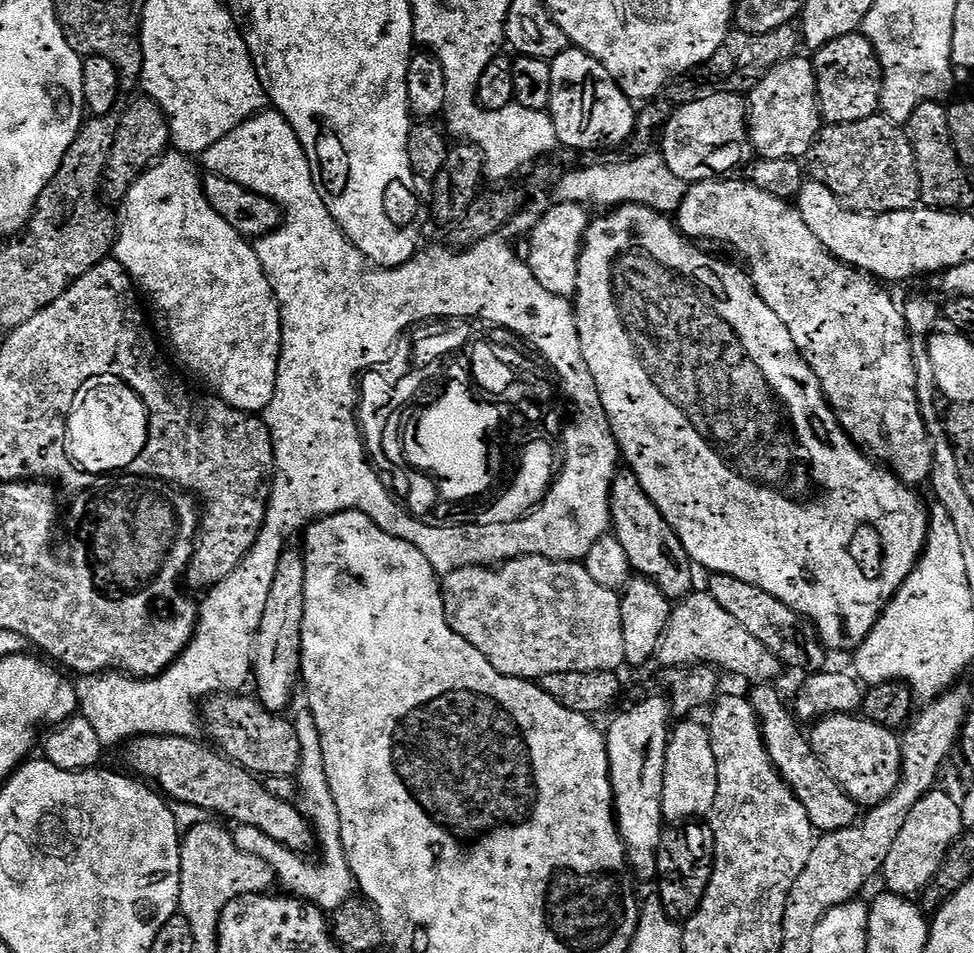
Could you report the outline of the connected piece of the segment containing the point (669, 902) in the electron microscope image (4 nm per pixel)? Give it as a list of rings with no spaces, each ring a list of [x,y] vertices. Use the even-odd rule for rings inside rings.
[[[684,822],[679,826],[663,829],[660,849],[656,852],[654,877],[661,884],[658,899],[663,905],[668,919],[686,922],[700,909],[700,899],[708,888],[712,877],[712,861],[716,859],[714,834],[711,823]]]

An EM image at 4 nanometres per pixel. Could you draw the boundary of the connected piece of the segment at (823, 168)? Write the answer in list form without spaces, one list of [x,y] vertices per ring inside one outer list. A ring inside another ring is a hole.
[[[880,114],[858,122],[821,127],[816,134],[816,141],[812,143],[808,151],[806,172],[813,181],[829,188],[842,204],[856,212],[869,214],[901,212],[907,208],[917,207],[920,200],[920,179],[916,173],[916,163],[907,135],[891,120]]]

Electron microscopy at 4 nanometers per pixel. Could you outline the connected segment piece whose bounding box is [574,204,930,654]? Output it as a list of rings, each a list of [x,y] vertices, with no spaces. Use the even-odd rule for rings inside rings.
[[[621,204],[615,210],[609,212],[612,213],[609,216],[602,217],[601,220],[593,219],[584,234],[584,242],[580,249],[580,259],[578,260],[574,307],[576,310],[576,333],[582,346],[582,358],[586,358],[586,366],[596,383],[600,401],[608,415],[608,421],[612,427],[616,445],[620,448],[623,463],[625,465],[628,463],[627,471],[638,478],[642,490],[658,506],[662,518],[666,518],[666,522],[672,527],[674,534],[678,534],[678,538],[682,542],[686,554],[691,558],[693,565],[700,567],[701,564],[702,567],[709,568],[709,573],[738,578],[742,582],[750,582],[750,586],[758,586],[758,590],[766,590],[766,594],[770,594],[778,602],[782,602],[787,608],[796,612],[797,616],[807,621],[814,629],[819,643],[821,640],[826,647],[833,648],[836,652],[855,653],[860,643],[872,633],[874,625],[880,621],[880,615],[888,607],[889,600],[896,595],[898,589],[906,582],[908,575],[916,569],[916,564],[920,561],[920,553],[924,550],[924,542],[928,538],[929,509],[926,504],[924,508],[923,502],[912,493],[915,491],[909,485],[903,484],[887,467],[881,466],[877,461],[861,452],[852,443],[852,440],[845,435],[844,429],[841,428],[835,414],[832,412],[832,408],[828,405],[827,400],[824,399],[824,390],[820,387],[814,370],[804,361],[803,356],[794,346],[794,338],[790,338],[790,330],[786,330],[782,318],[778,318],[778,314],[774,314],[774,310],[770,310],[770,306],[766,306],[766,302],[762,302],[762,298],[750,283],[750,276],[747,271],[739,272],[732,264],[723,264],[722,261],[715,260],[714,257],[707,256],[704,252],[696,252],[695,248],[697,247],[680,235],[677,225],[665,213],[655,212],[653,208],[643,208],[640,204]]]

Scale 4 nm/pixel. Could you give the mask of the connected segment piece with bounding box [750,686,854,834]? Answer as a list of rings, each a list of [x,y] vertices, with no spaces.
[[[756,686],[751,689],[750,699],[752,708],[756,712],[756,719],[760,722],[760,733],[772,759],[772,765],[780,773],[788,788],[806,806],[806,814],[810,818],[813,829],[817,833],[837,832],[849,828],[854,823],[852,808],[854,801],[848,797],[830,778],[830,774],[820,759],[814,754],[809,737],[800,733],[801,725],[790,711],[789,705],[772,689],[772,686]]]

